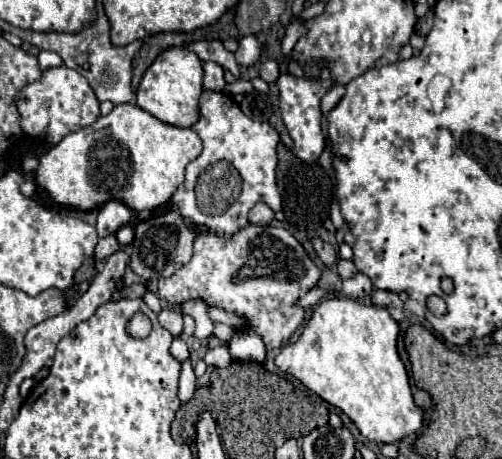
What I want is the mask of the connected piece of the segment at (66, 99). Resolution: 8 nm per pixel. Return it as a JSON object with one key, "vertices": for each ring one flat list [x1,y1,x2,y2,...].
{"vertices":[[65,65,43,71,41,79,27,85,19,97,17,107,21,113,21,129,27,135,43,139,47,145,57,145,65,135,89,127,99,119,99,101,89,87,87,79,79,75,75,69]]}

